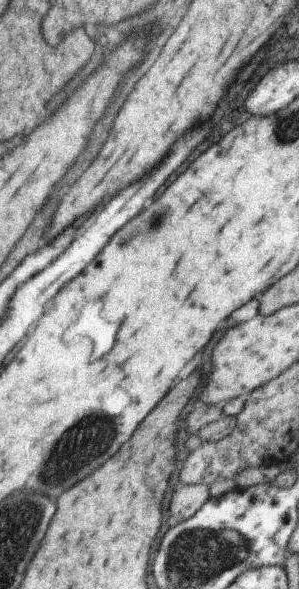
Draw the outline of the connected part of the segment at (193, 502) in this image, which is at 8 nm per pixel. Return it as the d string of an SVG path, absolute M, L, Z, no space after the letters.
M203 484L185 486L173 495L171 503L171 523L177 525L191 519L212 497L210 486Z

